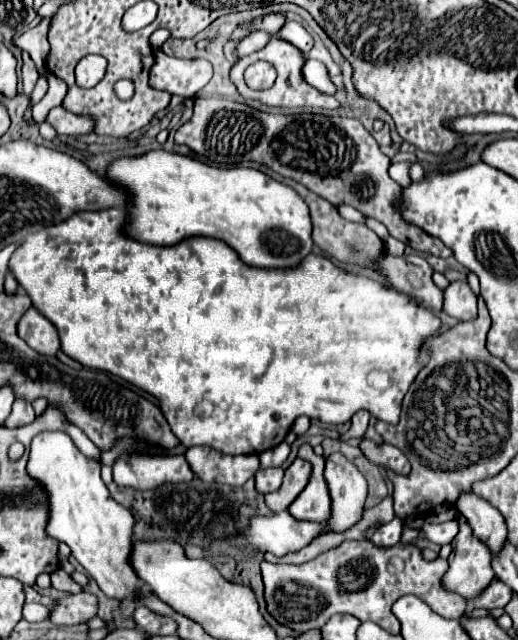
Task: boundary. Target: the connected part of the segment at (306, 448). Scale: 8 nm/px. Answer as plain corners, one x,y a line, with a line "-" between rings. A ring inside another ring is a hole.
303,443
299,447
299,457
313,465
313,475
307,487
289,505
289,513
299,521
325,521
327,513
331,513
331,507
327,497
327,485
323,481
323,457
315,455
309,443

